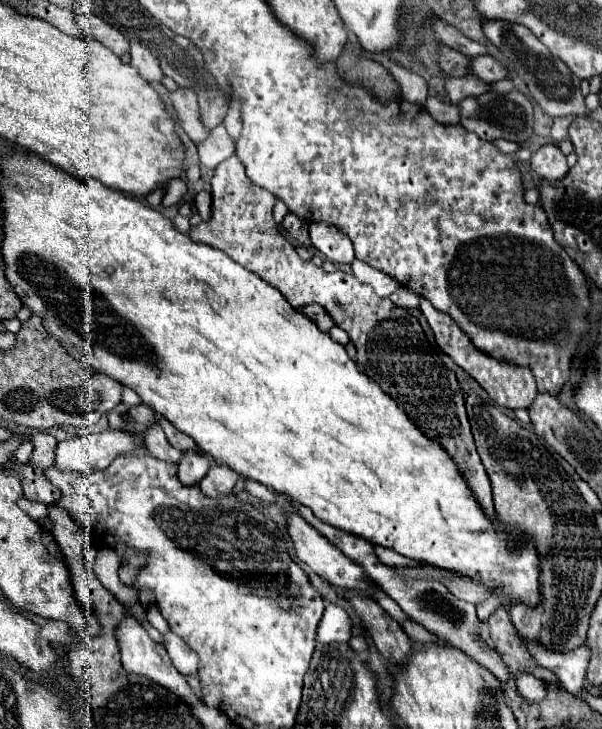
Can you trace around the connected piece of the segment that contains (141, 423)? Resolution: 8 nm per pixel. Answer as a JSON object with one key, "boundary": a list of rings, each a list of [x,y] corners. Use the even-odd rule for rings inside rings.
{"boundary":[[[120,403],[112,409],[112,413],[108,413],[108,423],[116,429],[126,429],[130,433],[144,433],[154,423],[154,413],[146,405],[126,407]]]}

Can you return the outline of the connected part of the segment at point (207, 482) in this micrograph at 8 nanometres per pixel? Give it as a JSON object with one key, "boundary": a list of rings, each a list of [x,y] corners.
{"boundary":[[[214,465],[214,467],[210,467],[210,471],[204,475],[204,479],[198,485],[204,491],[204,495],[220,497],[220,495],[232,493],[236,479],[238,479],[238,473],[234,473],[230,467]]]}

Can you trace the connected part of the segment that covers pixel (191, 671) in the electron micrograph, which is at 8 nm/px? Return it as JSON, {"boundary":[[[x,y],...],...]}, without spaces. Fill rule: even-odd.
{"boundary":[[[172,631],[164,635],[164,649],[172,659],[172,665],[182,673],[182,675],[196,675],[198,659],[196,653]]]}

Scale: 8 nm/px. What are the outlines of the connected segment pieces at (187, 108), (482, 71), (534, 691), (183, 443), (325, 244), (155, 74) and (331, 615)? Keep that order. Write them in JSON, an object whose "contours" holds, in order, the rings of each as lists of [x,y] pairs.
{"contours":[[[[178,87],[176,91],[170,91],[170,101],[174,111],[178,113],[178,121],[186,135],[192,141],[202,141],[208,135],[208,129],[202,127],[200,123],[200,113],[198,113],[198,103],[196,103],[196,93],[186,87]]],[[[484,55],[484,57],[472,59],[472,73],[476,73],[486,83],[496,83],[496,81],[508,77],[508,67],[502,65],[500,61],[496,61],[494,57]]],[[[518,677],[516,679],[516,689],[528,701],[542,701],[548,695],[546,685],[536,677]]],[[[160,417],[160,427],[164,429],[164,433],[166,433],[166,439],[170,441],[170,445],[174,445],[176,449],[180,449],[180,451],[188,451],[188,449],[192,449],[192,451],[198,451],[198,447],[196,447],[196,443],[186,435],[186,433],[180,433],[168,419],[164,419],[164,417]]],[[[310,223],[310,241],[312,245],[332,259],[334,263],[352,263],[354,261],[354,249],[340,229],[326,225],[326,223]]],[[[130,41],[130,57],[132,57],[130,65],[136,67],[146,81],[160,81],[164,77],[158,59],[142,43]]],[[[328,605],[324,611],[324,617],[318,625],[316,639],[322,645],[334,643],[334,641],[350,641],[352,637],[352,621],[348,611],[344,611],[338,605]]]]}

